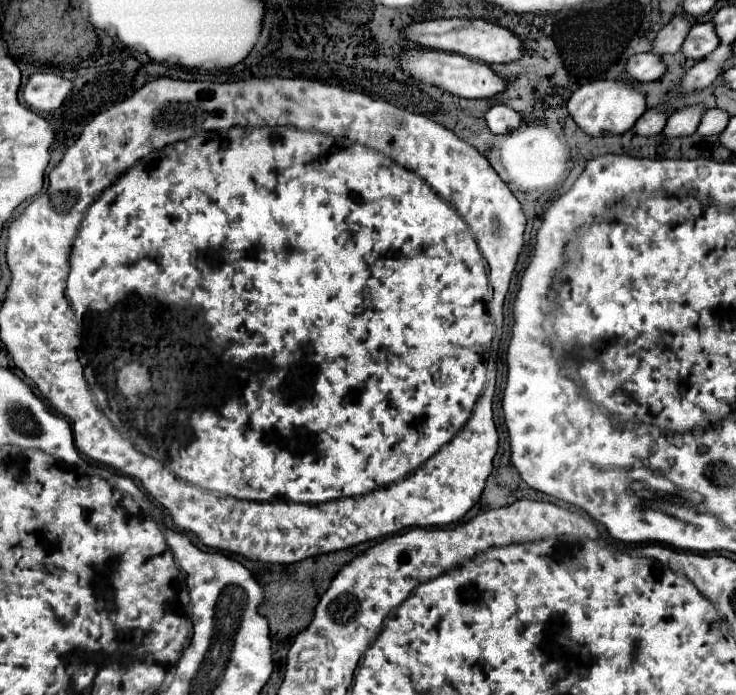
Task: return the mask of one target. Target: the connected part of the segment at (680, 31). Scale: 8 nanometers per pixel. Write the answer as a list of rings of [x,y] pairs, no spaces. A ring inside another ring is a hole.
[[[675,17],[669,25],[665,25],[657,35],[655,35],[655,41],[653,41],[653,49],[651,53],[657,55],[657,57],[663,57],[663,55],[671,55],[671,53],[677,53],[689,33],[689,23],[685,21],[685,17]]]

